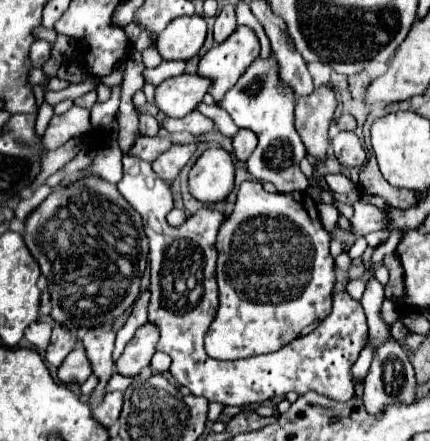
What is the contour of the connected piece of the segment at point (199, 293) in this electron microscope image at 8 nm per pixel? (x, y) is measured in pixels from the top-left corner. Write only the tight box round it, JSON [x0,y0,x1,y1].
[116,157,368,405]

